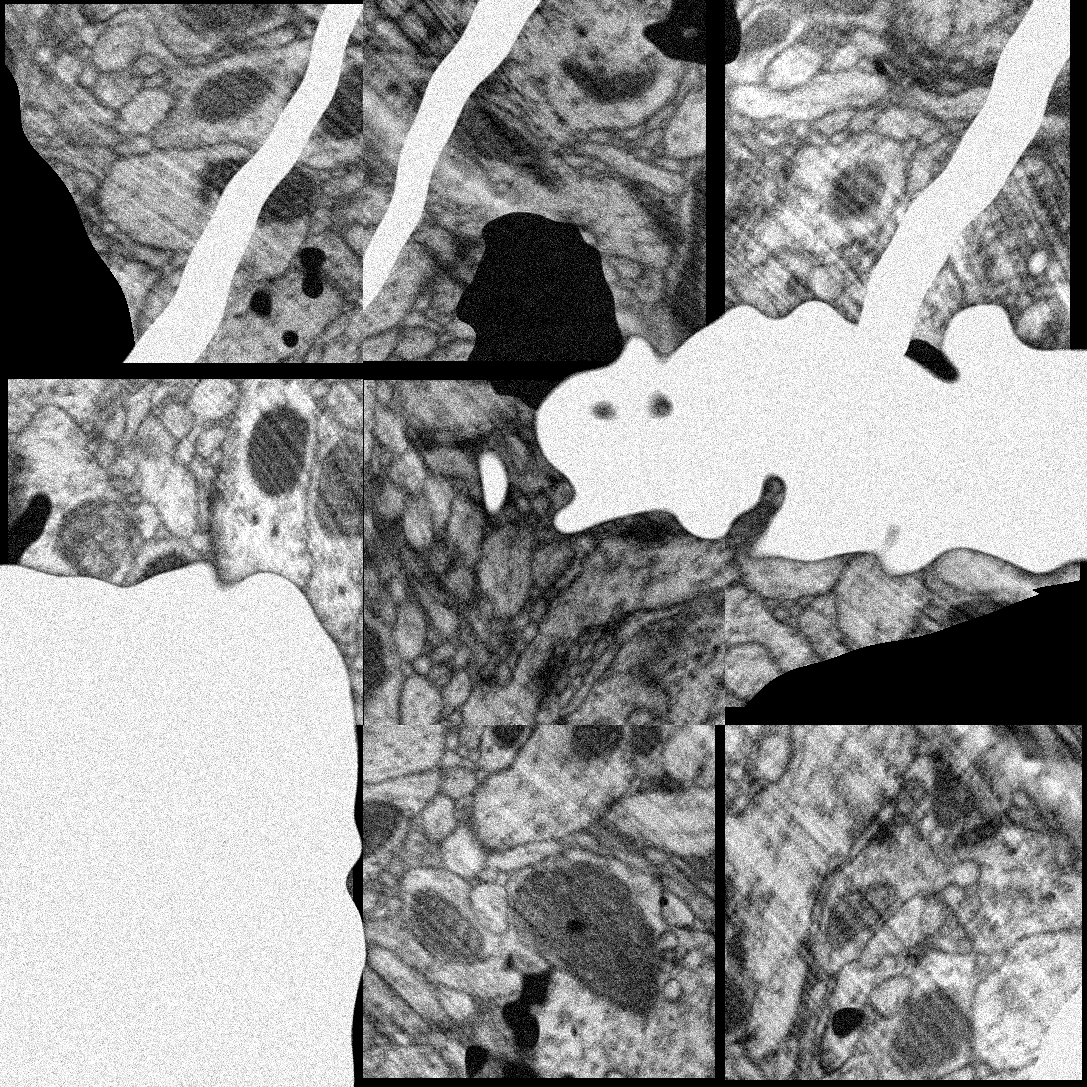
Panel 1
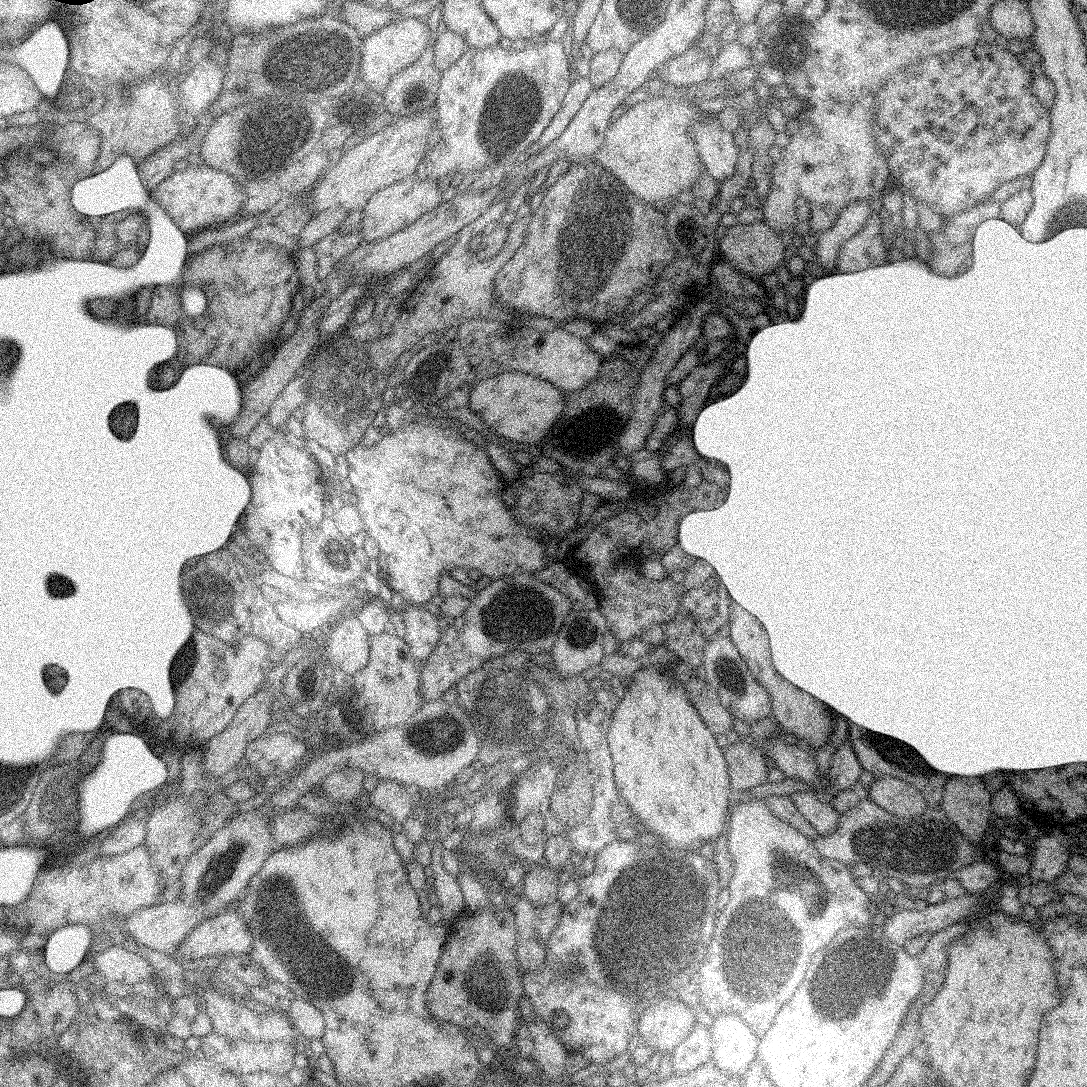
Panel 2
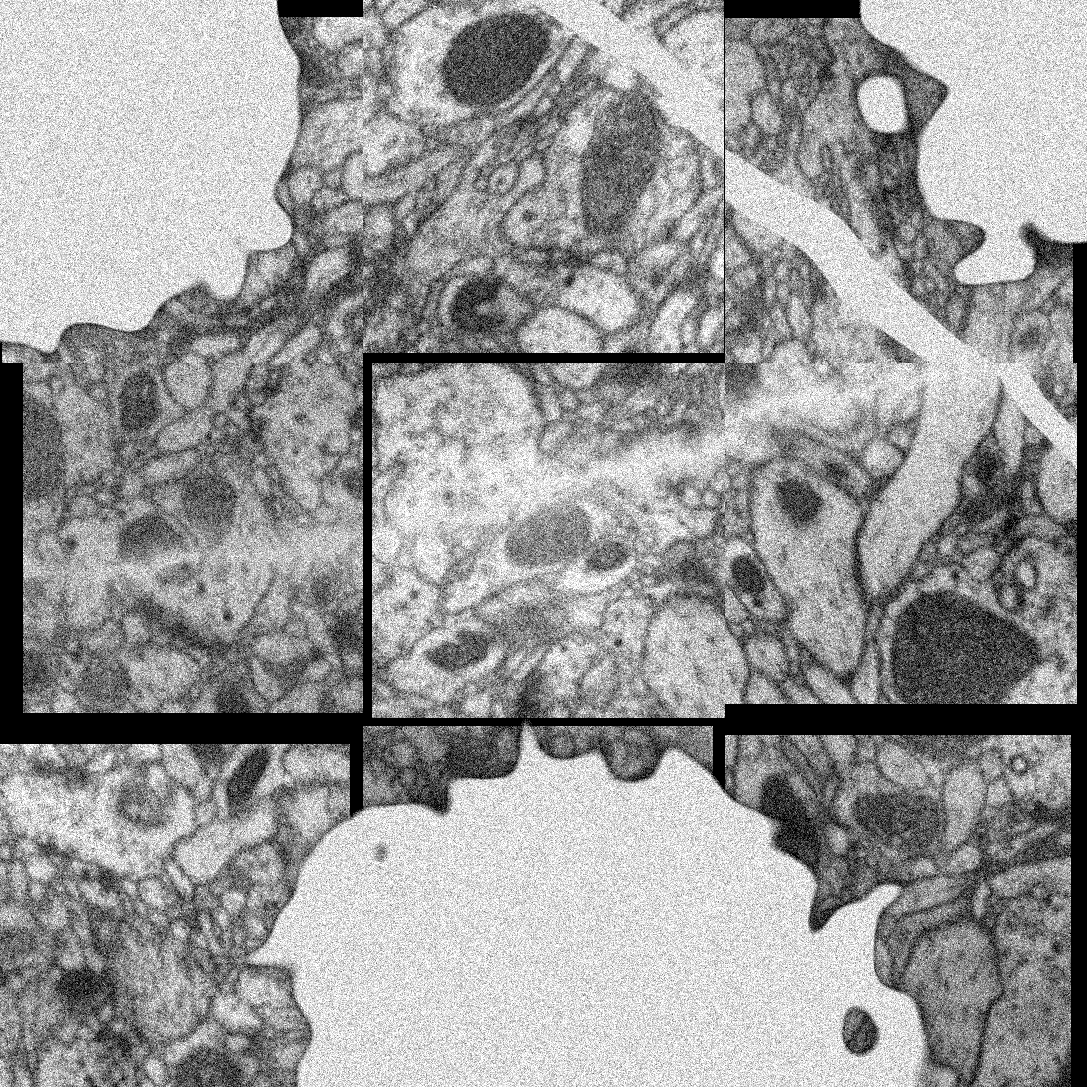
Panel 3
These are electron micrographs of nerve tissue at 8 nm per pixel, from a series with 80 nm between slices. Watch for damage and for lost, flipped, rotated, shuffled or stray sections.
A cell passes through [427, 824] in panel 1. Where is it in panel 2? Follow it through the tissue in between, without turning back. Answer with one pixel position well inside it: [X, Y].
[822, 818]

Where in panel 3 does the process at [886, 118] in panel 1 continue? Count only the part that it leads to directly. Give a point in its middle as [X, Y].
[288, 361]

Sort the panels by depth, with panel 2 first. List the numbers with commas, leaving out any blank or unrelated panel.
2, 3, 1

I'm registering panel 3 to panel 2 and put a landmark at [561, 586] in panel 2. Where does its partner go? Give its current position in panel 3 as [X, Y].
[598, 512]

